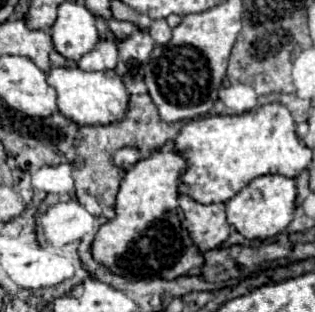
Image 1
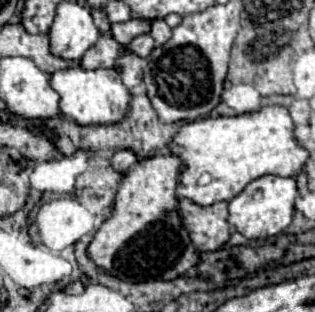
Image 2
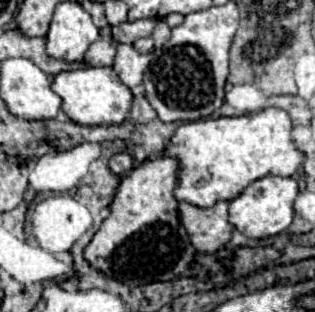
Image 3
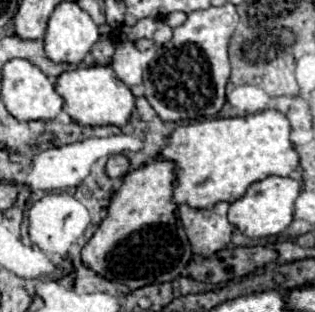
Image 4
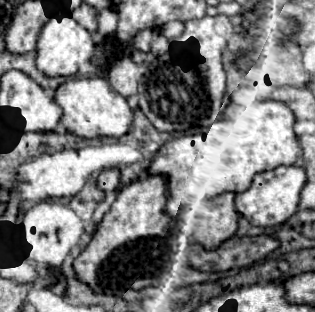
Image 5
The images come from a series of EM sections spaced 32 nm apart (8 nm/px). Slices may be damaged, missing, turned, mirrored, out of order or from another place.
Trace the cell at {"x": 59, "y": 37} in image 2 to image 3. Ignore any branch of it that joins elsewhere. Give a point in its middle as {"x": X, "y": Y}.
{"x": 70, "y": 34}

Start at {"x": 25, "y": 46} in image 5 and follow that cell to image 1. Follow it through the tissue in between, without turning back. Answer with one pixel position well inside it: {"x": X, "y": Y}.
{"x": 43, "y": 12}

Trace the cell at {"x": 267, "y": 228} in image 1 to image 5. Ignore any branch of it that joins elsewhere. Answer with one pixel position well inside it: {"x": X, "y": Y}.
{"x": 274, "y": 195}

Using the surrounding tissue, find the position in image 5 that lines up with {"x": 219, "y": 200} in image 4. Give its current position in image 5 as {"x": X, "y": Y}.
{"x": 223, "y": 189}

